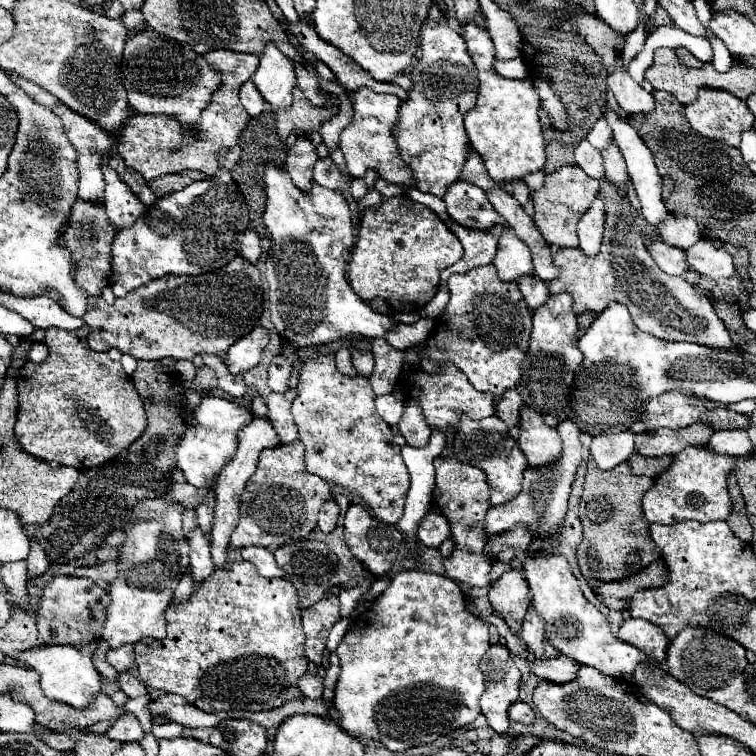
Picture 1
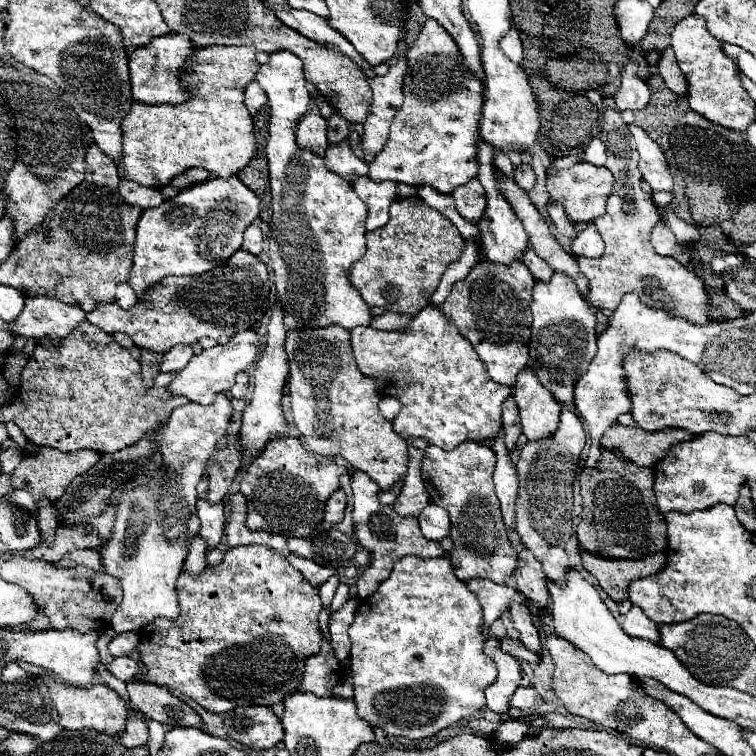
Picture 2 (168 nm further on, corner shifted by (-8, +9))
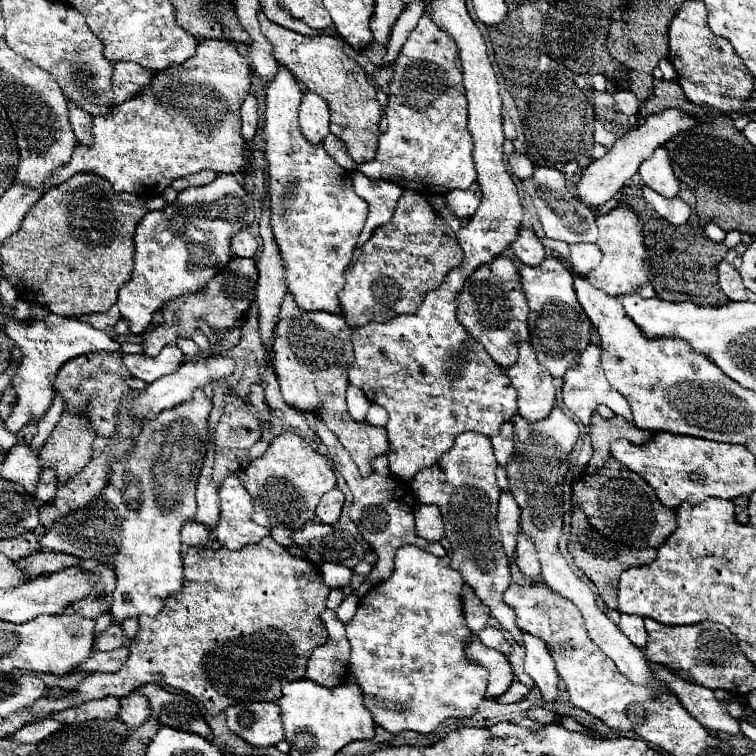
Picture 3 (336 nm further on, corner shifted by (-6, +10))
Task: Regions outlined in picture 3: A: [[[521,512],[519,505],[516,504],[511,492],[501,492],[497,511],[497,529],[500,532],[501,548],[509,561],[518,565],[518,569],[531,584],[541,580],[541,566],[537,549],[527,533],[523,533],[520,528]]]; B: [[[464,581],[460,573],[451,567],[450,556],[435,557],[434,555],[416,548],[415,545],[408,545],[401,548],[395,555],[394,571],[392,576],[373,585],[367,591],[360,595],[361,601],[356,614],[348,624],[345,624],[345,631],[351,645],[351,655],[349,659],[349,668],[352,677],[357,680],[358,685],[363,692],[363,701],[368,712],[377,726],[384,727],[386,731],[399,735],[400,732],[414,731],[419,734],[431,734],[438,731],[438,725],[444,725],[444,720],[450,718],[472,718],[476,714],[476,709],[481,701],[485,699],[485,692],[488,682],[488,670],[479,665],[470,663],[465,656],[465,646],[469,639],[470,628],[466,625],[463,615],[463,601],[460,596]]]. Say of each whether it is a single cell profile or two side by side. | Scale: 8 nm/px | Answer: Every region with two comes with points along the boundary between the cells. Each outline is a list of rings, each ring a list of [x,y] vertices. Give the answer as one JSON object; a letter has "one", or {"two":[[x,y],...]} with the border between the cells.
{"A":{"two":[[521,530],[516,535],[514,562]]},"B":"one"}

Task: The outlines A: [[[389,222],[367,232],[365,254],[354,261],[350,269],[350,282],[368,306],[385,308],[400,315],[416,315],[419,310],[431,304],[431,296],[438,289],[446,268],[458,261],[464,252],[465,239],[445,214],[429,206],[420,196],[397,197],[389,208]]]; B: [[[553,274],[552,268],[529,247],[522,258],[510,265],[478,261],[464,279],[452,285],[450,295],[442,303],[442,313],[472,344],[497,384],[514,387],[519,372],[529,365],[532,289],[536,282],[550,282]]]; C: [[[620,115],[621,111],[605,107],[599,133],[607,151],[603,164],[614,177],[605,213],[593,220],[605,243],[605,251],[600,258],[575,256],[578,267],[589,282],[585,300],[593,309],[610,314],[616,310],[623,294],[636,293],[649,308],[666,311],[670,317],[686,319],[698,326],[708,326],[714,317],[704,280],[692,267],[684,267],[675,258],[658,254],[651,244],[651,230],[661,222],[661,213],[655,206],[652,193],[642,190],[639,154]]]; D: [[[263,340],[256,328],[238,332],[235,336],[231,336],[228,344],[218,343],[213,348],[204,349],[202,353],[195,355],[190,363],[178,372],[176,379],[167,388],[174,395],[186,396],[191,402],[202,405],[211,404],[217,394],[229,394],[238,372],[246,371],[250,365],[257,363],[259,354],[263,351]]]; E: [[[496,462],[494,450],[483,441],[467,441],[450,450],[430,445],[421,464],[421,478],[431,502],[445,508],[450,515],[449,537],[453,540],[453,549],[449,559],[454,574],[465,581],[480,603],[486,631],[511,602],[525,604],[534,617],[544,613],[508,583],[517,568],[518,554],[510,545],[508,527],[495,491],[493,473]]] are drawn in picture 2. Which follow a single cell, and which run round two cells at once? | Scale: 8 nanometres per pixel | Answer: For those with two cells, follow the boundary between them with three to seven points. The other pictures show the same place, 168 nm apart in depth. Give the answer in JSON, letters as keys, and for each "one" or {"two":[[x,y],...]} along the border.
{"A":"one","B":{"two":[[519,260],[528,270],[537,281]]},"C":"one","D":"one","E":{"two":[[465,581],[480,577],[487,578],[495,583],[508,583]]}}

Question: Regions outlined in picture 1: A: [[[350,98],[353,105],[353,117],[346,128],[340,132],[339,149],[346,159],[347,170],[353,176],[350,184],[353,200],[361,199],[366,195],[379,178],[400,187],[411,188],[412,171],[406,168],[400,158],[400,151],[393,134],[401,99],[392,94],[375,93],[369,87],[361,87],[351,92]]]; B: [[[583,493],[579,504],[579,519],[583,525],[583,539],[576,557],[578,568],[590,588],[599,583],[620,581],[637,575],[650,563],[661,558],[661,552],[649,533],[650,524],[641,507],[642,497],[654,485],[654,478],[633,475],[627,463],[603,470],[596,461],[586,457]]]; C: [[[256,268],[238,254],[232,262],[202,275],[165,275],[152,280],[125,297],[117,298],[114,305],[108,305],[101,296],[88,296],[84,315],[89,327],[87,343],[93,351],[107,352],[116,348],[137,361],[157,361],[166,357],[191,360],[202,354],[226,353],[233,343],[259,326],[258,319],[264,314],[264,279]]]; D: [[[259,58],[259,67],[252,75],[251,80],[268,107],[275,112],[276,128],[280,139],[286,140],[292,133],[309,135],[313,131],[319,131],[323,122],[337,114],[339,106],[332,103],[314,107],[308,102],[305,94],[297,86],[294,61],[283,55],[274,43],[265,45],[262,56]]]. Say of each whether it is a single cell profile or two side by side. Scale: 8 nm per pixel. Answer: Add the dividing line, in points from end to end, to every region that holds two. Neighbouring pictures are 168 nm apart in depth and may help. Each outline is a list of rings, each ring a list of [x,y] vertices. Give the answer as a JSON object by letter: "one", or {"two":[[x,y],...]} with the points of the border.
{"A":{"two":[[379,177],[373,168],[369,168],[361,176],[353,178]]},"B":"one","C":"one","D":{"two":[[296,85],[292,89],[290,105],[285,109],[274,111]]}}

